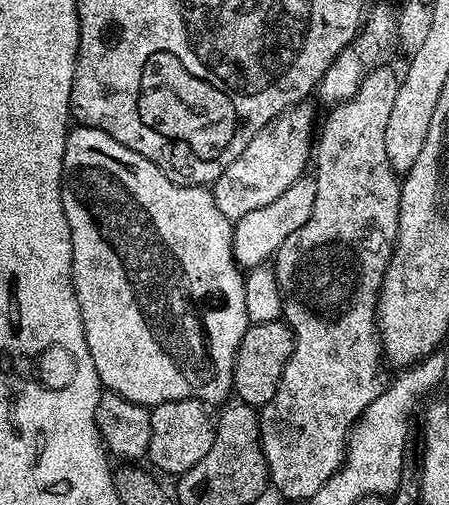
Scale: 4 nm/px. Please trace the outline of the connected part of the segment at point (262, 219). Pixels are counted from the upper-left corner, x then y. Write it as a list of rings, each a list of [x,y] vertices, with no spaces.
[[[307,173],[292,181],[276,201],[262,206],[261,209],[254,210],[253,213],[244,213],[234,223],[234,236],[232,237],[232,249],[234,259],[239,267],[249,269],[261,263],[270,263],[274,254],[300,229],[300,225],[308,222],[308,217],[312,217],[312,205],[316,205],[316,181],[313,174]]]

